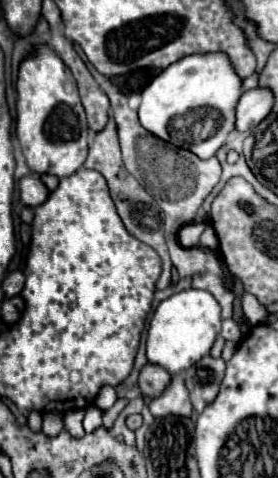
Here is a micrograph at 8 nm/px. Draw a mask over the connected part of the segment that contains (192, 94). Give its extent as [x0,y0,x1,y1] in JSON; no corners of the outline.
[138,54,242,158]

